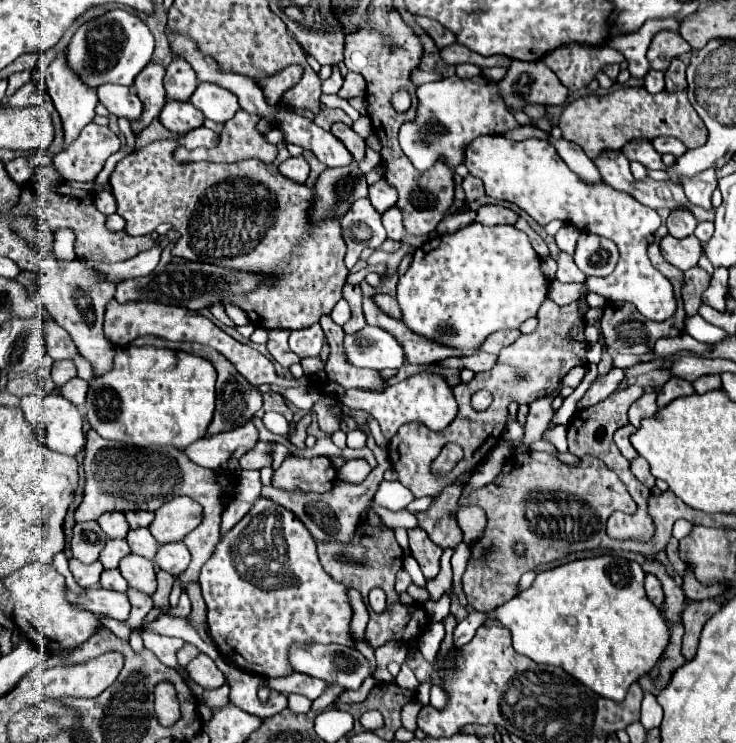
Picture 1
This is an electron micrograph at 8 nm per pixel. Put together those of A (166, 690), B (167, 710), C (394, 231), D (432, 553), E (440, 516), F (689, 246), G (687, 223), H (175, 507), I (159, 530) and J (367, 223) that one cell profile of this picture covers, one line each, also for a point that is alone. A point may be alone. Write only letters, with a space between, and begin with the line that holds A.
A B
C
D
E
F
G
H I
J

